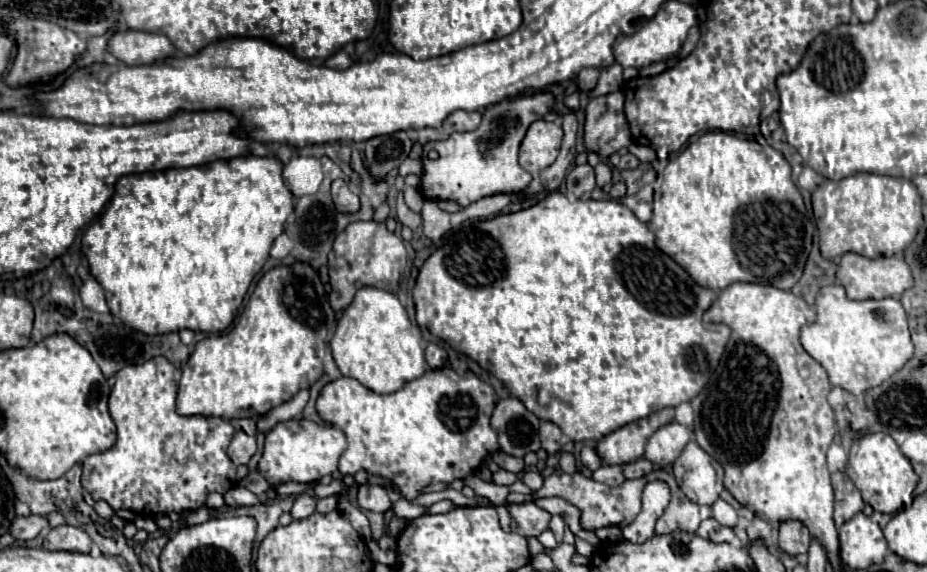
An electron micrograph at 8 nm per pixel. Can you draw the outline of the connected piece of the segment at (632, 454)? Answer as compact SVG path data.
M660 409L650 413L644 419L632 421L602 439L596 441L596 453L598 457L608 465L628 465L644 457L644 445L648 437L662 425L670 423L674 419L674 409Z

